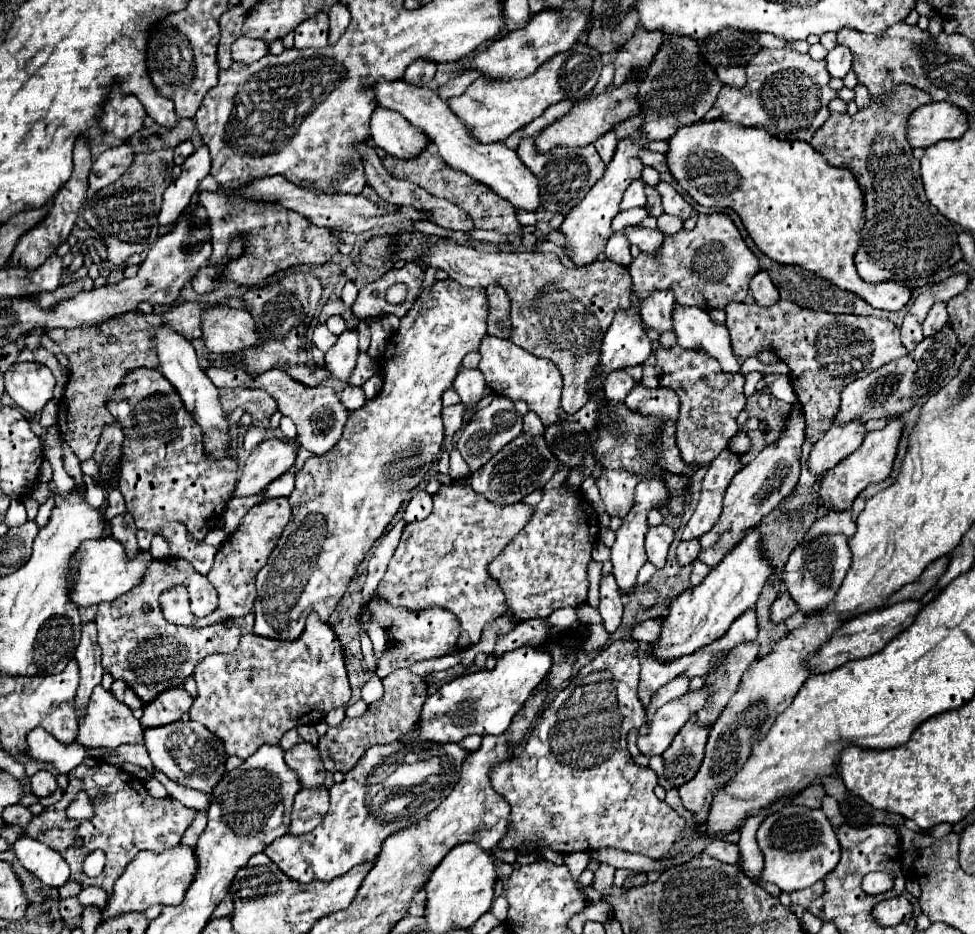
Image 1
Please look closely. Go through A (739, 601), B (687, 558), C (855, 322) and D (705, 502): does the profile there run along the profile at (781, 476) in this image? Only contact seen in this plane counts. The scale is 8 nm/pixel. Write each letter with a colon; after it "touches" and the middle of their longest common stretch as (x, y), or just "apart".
A: touches (736, 545)
B: touches (699, 550)
C: touches (804, 419)
D: touches (721, 504)

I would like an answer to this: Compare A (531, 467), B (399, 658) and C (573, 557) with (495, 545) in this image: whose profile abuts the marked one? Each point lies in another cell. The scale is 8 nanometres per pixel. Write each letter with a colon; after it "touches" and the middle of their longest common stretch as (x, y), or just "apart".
A: touches (489, 500)
B: touches (426, 608)
C: touches (498, 554)

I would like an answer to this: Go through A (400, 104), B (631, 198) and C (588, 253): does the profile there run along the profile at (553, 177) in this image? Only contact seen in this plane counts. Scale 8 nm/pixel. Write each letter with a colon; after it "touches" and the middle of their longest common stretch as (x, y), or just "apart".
A: touches (532, 174)
B: apart
C: touches (587, 192)

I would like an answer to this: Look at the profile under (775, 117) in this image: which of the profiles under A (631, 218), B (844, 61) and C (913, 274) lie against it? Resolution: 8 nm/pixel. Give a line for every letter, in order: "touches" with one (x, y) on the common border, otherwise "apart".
A: apart
B: touches (827, 69)
C: touches (820, 126)

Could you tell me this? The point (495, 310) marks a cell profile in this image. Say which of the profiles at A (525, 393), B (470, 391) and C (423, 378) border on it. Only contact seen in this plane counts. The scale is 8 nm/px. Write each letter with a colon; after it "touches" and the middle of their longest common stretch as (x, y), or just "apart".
A: touches (497, 336)
B: apart
C: touches (488, 310)

